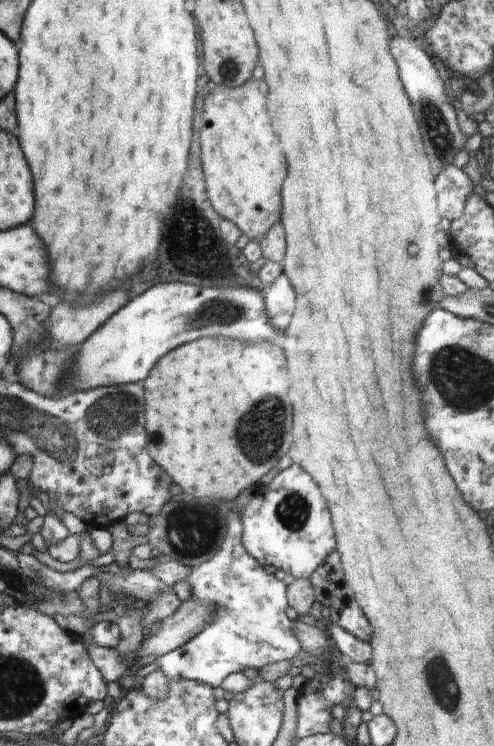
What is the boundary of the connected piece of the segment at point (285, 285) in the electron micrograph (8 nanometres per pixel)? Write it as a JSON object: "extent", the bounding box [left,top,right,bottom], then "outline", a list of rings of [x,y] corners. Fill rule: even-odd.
{"extent":[263,272,294,330],"outline":[[[282,272],[272,284],[263,287],[263,299],[270,316],[270,322],[276,324],[278,330],[284,330],[292,312],[294,312],[294,288]]]}

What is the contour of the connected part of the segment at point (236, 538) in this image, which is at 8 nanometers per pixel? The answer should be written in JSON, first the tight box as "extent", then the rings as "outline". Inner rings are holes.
{"extent":[156,508,300,687],"outline":[[[236,508],[226,514],[226,530],[226,538],[214,558],[192,567],[185,578],[192,590],[191,599],[212,606],[214,618],[210,626],[184,646],[156,658],[159,669],[170,680],[191,680],[217,687],[232,673],[289,661],[300,652],[293,620],[286,615],[287,586],[276,575],[268,574],[243,548],[242,524]]]}

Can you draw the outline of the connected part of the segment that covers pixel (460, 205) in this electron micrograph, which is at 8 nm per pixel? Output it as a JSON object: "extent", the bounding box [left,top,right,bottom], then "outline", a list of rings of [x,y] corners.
{"extent":[435,164,473,220],"outline":[[[446,164],[435,177],[437,211],[440,218],[458,220],[464,214],[465,202],[473,193],[473,182],[464,170]]]}

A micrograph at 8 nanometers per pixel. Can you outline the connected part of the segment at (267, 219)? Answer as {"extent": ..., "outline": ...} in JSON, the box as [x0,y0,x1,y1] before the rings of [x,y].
{"extent":[198,78,288,240],"outline":[[[254,78],[238,88],[215,85],[214,90],[206,95],[201,122],[198,125],[201,162],[208,200],[218,215],[236,224],[242,235],[250,240],[264,238],[278,220],[282,222],[280,190],[284,188],[282,184],[288,178],[284,150],[264,110],[264,94],[266,94],[264,80],[254,80]]]}

